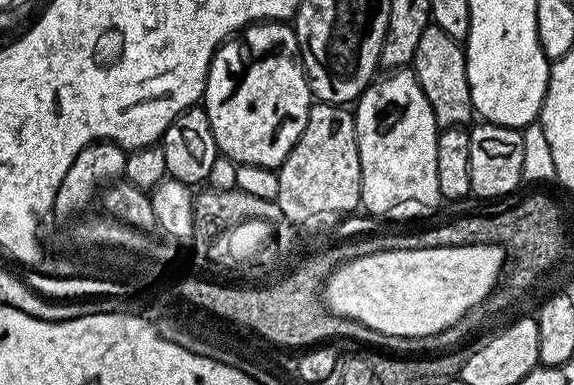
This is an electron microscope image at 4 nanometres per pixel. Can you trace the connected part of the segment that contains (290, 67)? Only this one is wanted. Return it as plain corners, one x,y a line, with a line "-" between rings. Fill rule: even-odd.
286,21
251,23
249,27
243,27
239,34
227,39
210,62
204,106
212,125
212,137
216,137
216,145
221,154
236,164
275,169
281,167
282,162
290,156
300,133
304,133
304,125
308,125
308,113
312,106
310,83
302,67
298,38
294,36
293,26

